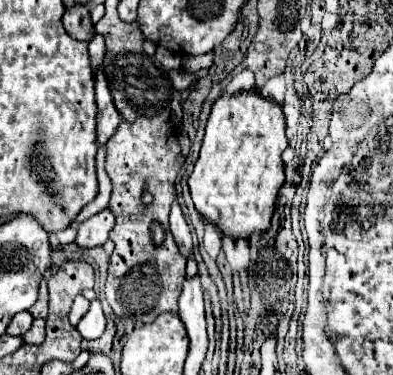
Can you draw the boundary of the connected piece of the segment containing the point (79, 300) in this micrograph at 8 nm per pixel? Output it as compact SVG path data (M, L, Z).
M77 295L75 297L75 303L71 307L71 313L69 313L69 319L73 321L73 325L77 325L81 321L81 317L87 313L87 309L89 309L89 301L85 297Z

